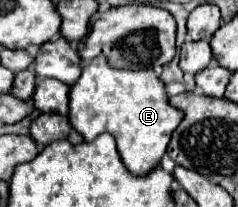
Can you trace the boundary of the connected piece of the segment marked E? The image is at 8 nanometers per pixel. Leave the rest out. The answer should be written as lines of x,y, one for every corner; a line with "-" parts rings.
99,55
99,59
93,59
83,67
83,75
71,87
69,119
85,141
93,141
105,131
111,133
117,141
125,167
135,175
143,175
159,165
171,133
183,119
183,111
169,105
165,83
155,75
153,69
115,69
107,63
107,57

